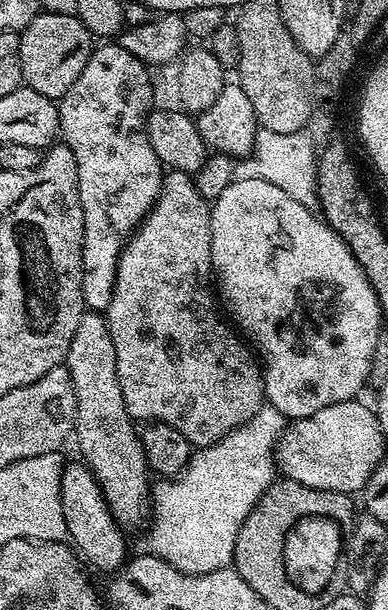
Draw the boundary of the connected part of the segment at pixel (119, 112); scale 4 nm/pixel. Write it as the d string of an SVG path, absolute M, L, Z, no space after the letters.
M104 42L93 47L86 67L70 90L58 101L62 143L78 162L78 194L84 215L84 245L82 246L82 298L85 309L107 313L116 285L120 251L133 232L151 212L164 185L166 169L160 163L148 137L148 113L153 111L152 76L149 65L124 49L119 42Z

